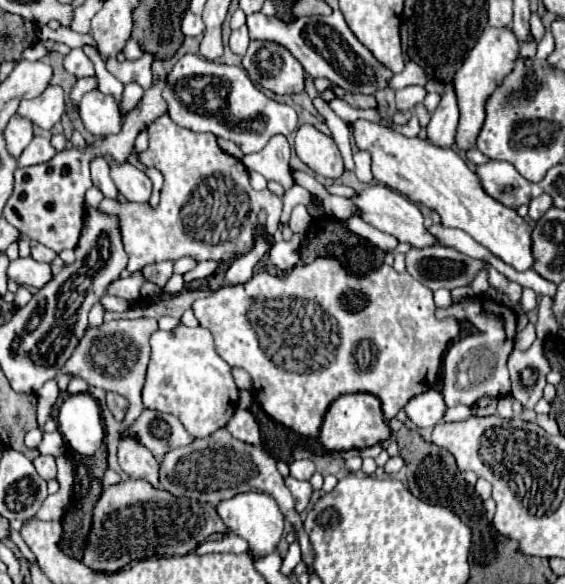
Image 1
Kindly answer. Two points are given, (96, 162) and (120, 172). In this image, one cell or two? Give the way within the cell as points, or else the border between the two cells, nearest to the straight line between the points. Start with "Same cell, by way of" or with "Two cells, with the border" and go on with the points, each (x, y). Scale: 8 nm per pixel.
Two cells, with the border (109, 161), (108, 164), (110, 169), (110, 176), (113, 180), (113, 183), (115, 183), (115, 185), (117, 186), (119, 195)

